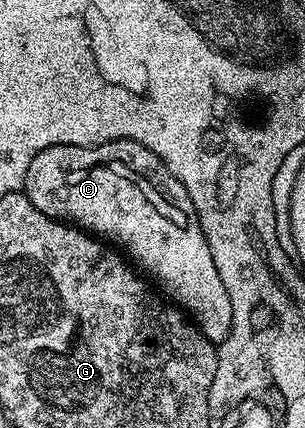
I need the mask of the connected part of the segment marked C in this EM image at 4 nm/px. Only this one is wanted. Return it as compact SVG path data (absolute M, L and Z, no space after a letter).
M131 138L101 146L51 146L30 160L23 193L38 212L69 223L123 251L195 322L206 340L219 344L232 335L234 308L230 304L230 292L226 292L226 284L222 284L222 276L218 268L214 268L214 256L210 256L210 244L202 232L194 204L184 185L148 146L133 142Z

